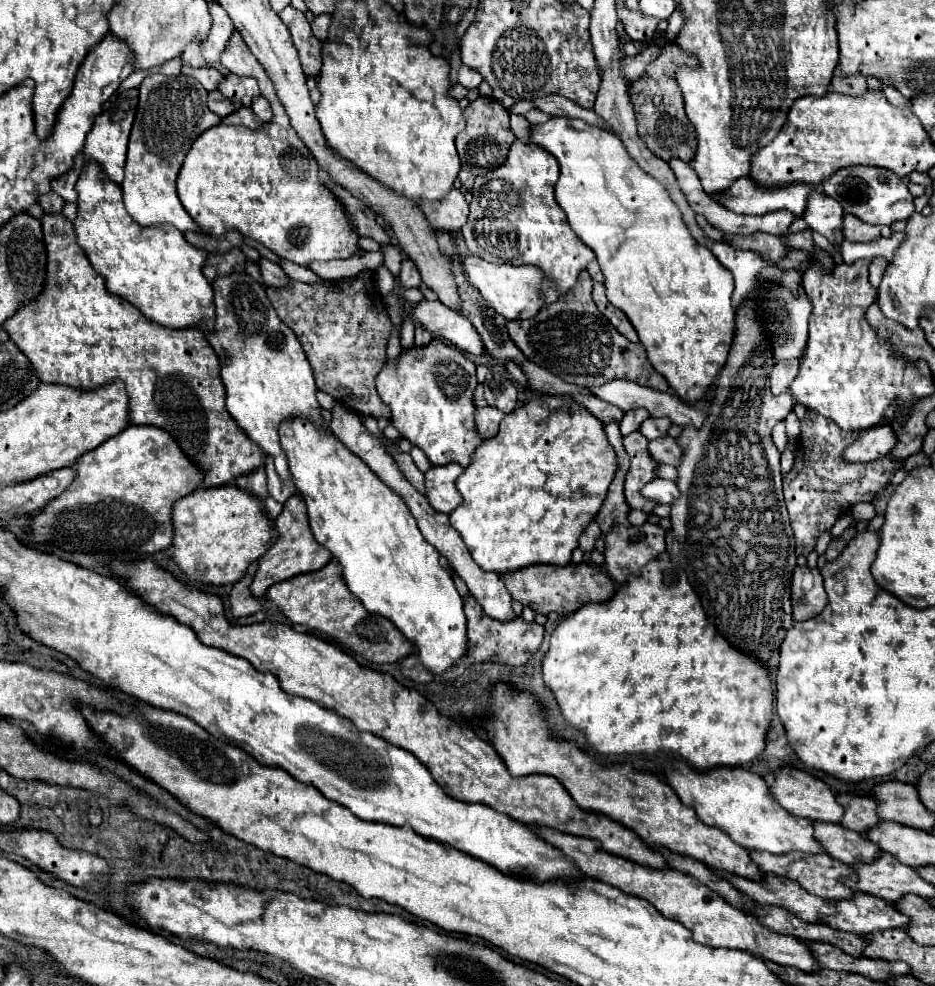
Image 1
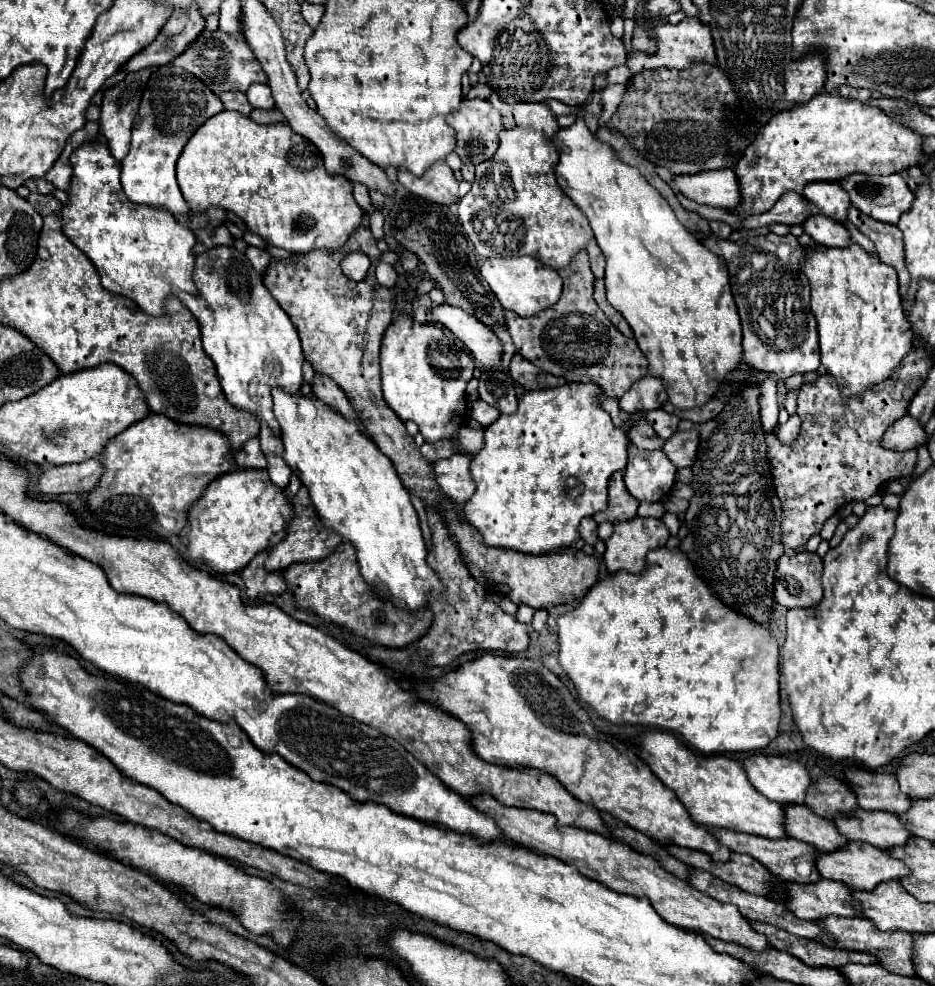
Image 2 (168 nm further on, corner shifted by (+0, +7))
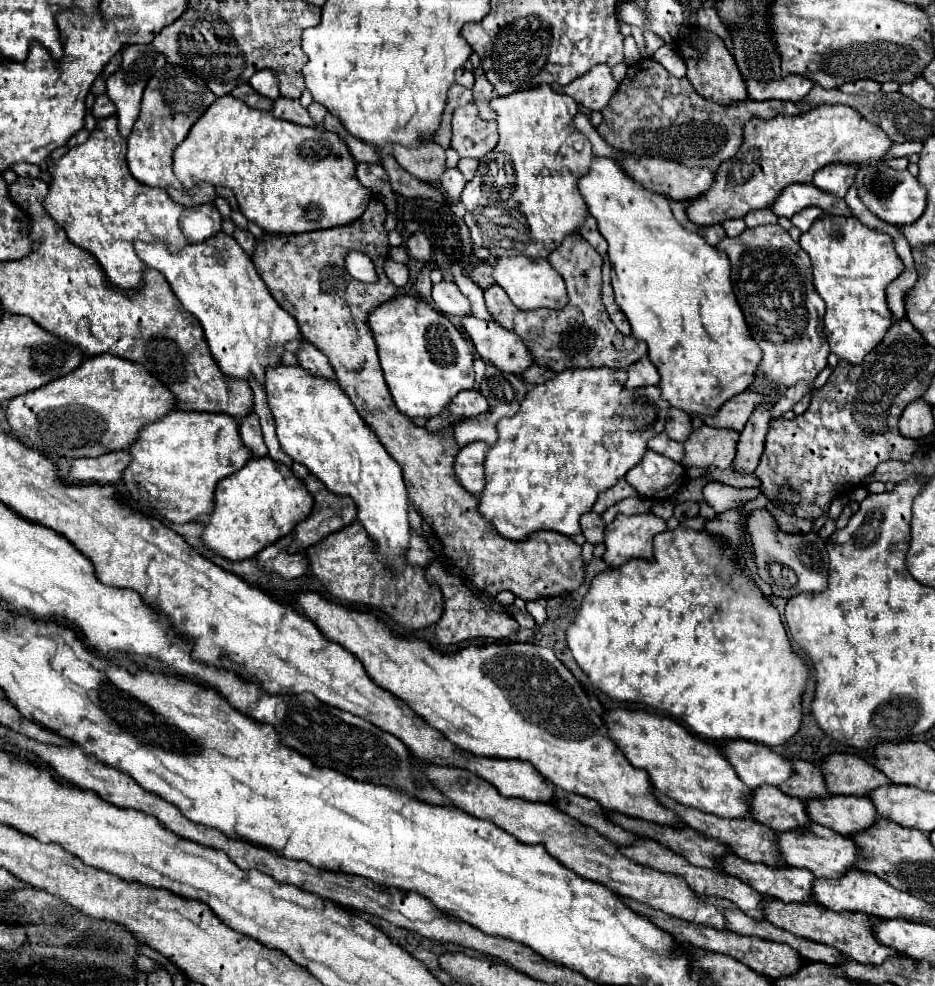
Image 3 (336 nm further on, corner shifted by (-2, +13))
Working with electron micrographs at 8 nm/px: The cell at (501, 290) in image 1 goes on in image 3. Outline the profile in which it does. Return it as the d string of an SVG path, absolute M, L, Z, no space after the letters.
M514 256L514 258L500 258L494 264L494 280L500 284L516 308L520 310L536 310L536 308L550 308L562 310L568 304L566 286L562 276L550 266L548 260L530 260L528 256Z

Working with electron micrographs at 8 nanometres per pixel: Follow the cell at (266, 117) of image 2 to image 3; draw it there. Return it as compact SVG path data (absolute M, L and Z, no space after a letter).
M278 98L274 102L274 108L272 108L272 114L278 116L278 118L284 118L284 120L290 120L294 124L302 124L302 126L316 126L312 116L308 114L308 110L300 104L300 100L292 100L292 98Z

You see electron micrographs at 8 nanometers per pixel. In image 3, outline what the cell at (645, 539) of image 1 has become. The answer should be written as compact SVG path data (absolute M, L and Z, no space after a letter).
M652 512L638 516L616 514L616 518L606 526L606 552L602 560L610 568L618 568L632 558L652 560L652 538L664 530L666 522Z

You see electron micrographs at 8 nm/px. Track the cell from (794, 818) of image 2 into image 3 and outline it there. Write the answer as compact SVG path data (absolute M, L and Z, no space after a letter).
M776 786L750 790L748 806L752 818L760 824L766 824L768 828L774 828L774 832L786 832L810 824L804 802L780 792Z

